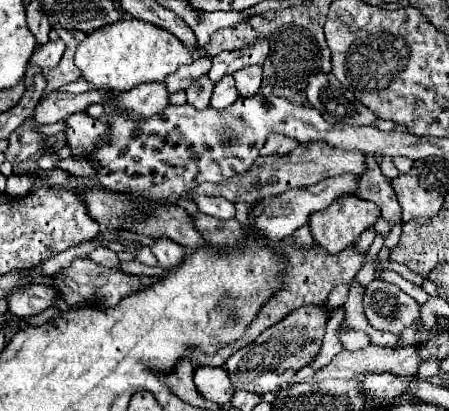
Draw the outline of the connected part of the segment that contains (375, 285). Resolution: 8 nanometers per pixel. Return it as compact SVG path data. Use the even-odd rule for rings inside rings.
M374 279L366 287L362 305L368 323L378 331L400 335L406 327L418 325L420 331L424 327L420 321L420 305L400 287L382 279Z

